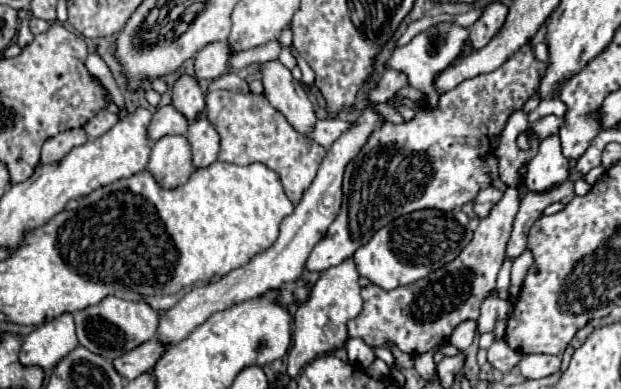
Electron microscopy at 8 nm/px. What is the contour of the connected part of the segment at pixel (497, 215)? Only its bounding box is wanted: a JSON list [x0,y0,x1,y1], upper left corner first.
[347,188,517,356]

